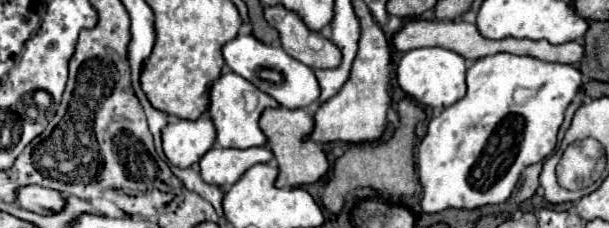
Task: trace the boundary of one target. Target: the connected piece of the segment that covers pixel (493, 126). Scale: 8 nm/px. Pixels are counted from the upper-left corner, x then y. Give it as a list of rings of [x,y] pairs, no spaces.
[[[499,52],[475,60],[467,70],[465,98],[433,118],[429,122],[427,136],[419,144],[417,174],[423,186],[423,212],[441,212],[447,208],[475,210],[487,204],[505,202],[517,184],[519,172],[531,164],[543,162],[553,152],[563,114],[579,92],[583,84],[581,78],[579,68],[571,64],[543,62],[533,56]]]

